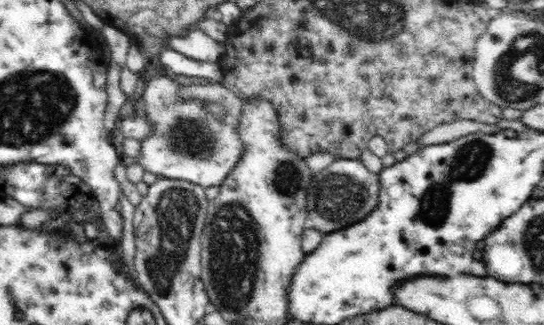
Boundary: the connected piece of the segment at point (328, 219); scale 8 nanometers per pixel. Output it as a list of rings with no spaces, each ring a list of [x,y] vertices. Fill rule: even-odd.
[[[337,158],[320,173],[314,173],[313,180],[315,183],[309,184],[307,197],[308,218],[304,224],[307,229],[317,229],[324,235],[347,229],[347,227],[359,223],[379,205],[379,175],[368,171],[359,158]]]

